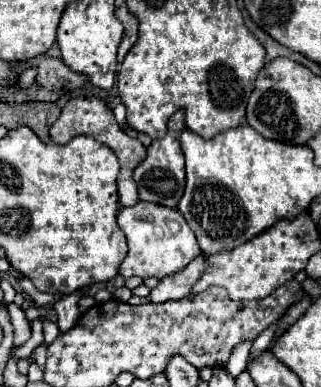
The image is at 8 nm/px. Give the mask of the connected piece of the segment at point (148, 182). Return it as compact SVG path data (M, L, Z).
M177 110L171 120L167 122L167 134L159 140L153 140L151 146L147 148L147 156L145 160L141 160L141 164L135 168L133 172L133 180L139 186L139 198L145 202L155 202L155 204L163 204L169 208L175 208L177 202L183 196L183 188L185 188L185 158L179 146L179 134L185 128L185 112Z

